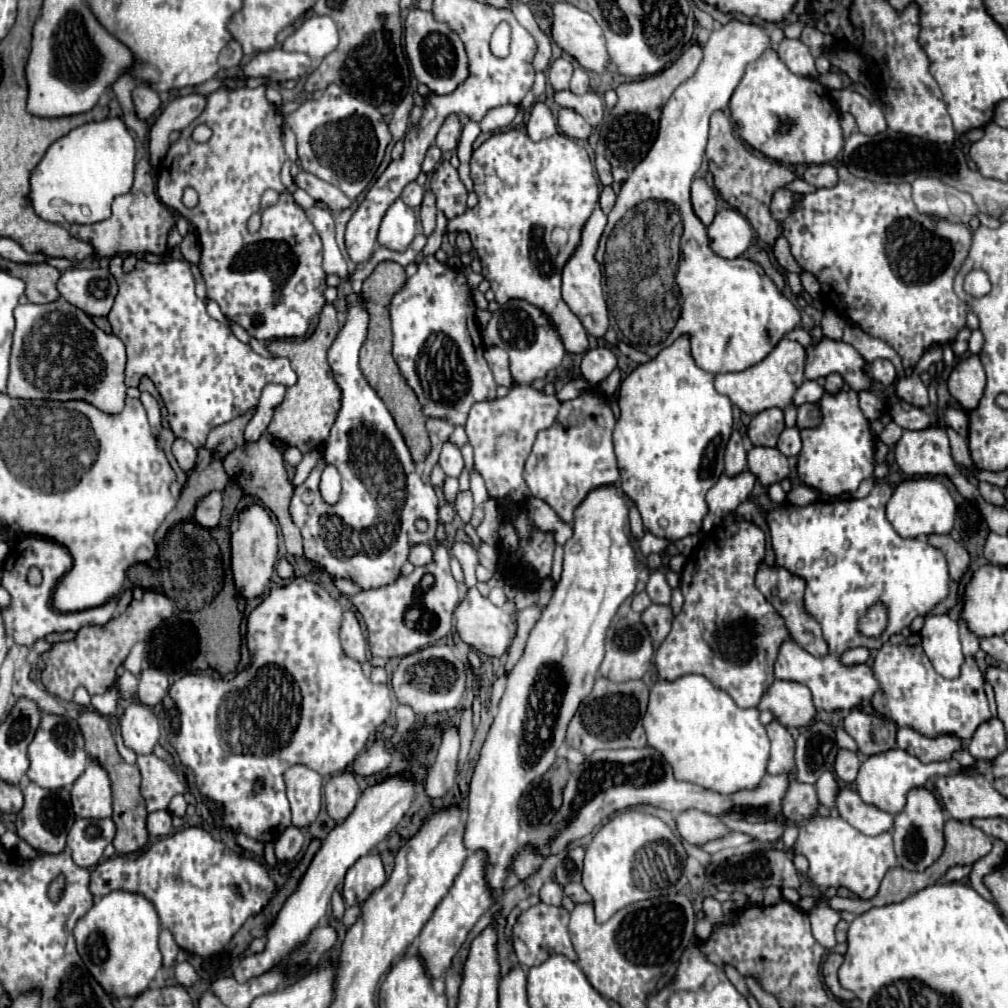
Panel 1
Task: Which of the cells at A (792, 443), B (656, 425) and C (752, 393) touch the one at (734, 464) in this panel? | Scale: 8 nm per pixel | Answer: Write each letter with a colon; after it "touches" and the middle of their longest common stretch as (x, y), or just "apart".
A: apart
B: touches (724, 450)
C: apart

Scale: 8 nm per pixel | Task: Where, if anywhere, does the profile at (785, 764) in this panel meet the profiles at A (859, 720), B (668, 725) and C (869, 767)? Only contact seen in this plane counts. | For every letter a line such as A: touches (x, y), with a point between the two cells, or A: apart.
A: apart
B: touches (769, 747)
C: apart

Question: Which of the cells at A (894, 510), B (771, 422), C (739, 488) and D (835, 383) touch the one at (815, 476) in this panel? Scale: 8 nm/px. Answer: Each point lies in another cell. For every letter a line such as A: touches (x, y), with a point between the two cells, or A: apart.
A: apart
B: apart
C: apart
D: touches (833, 394)

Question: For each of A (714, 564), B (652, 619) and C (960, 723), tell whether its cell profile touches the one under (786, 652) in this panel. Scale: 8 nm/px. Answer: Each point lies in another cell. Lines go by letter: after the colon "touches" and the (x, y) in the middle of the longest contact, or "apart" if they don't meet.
A: touches (777, 656)
B: apart
C: touches (877, 681)

